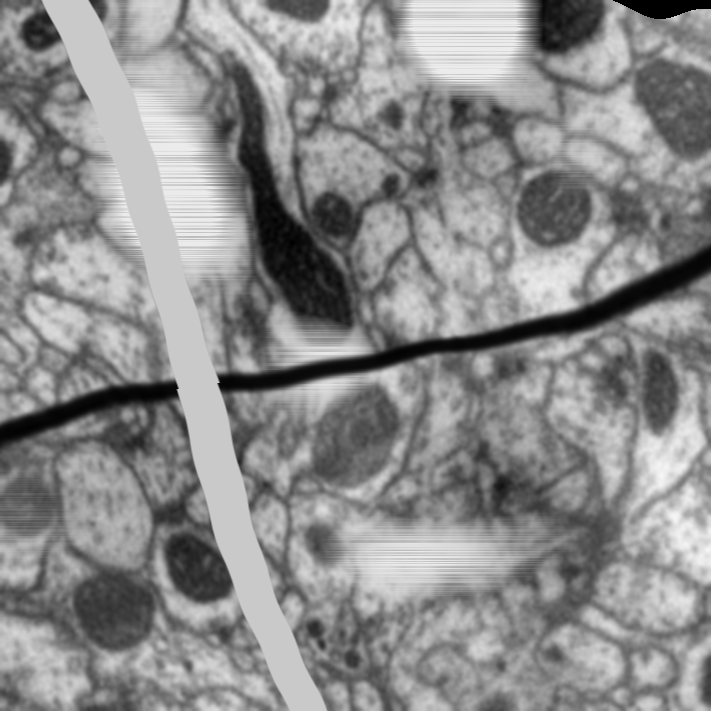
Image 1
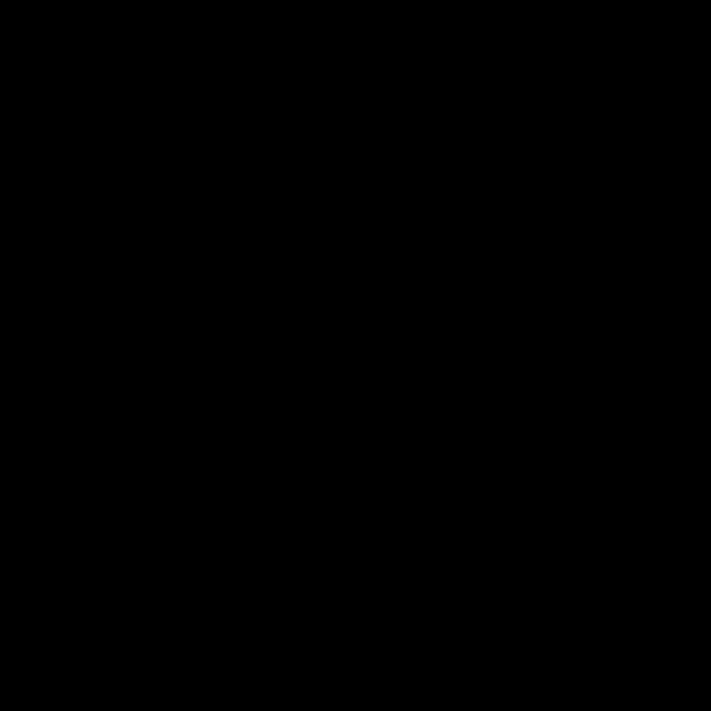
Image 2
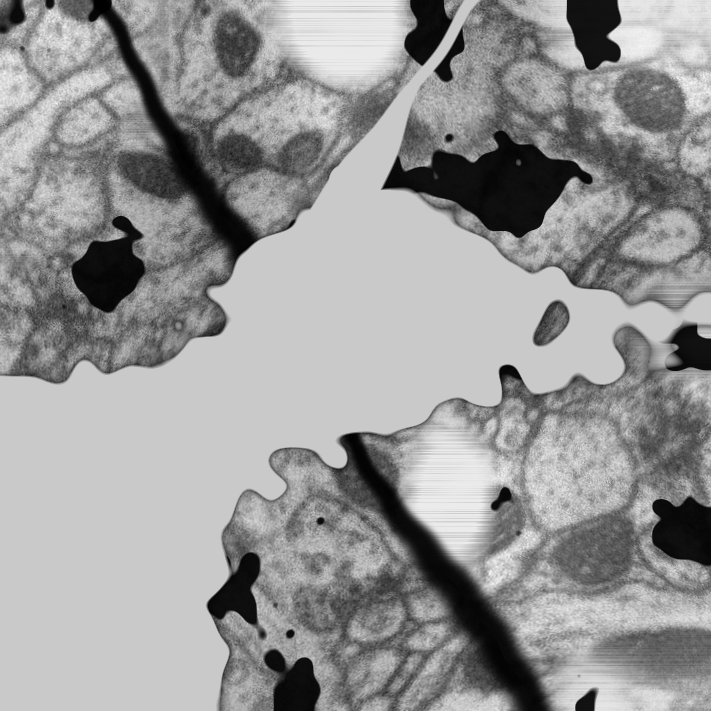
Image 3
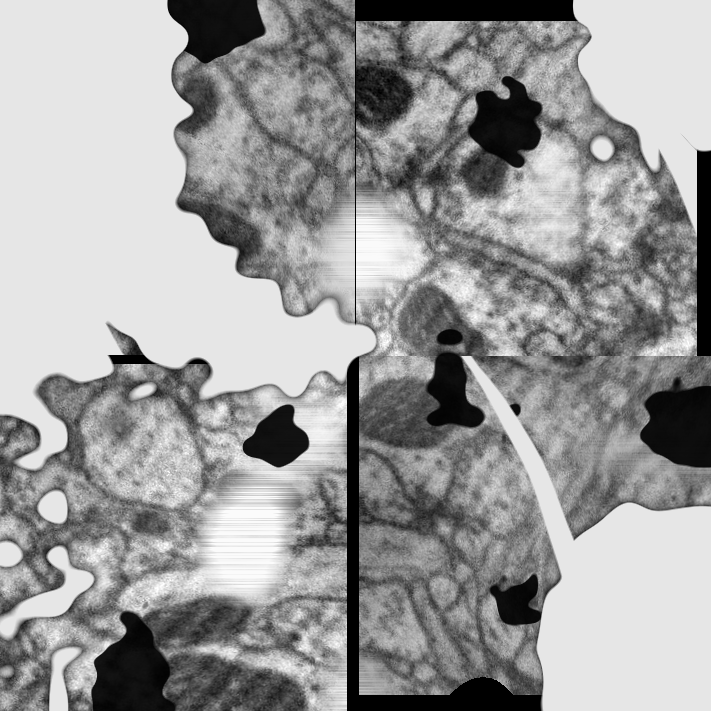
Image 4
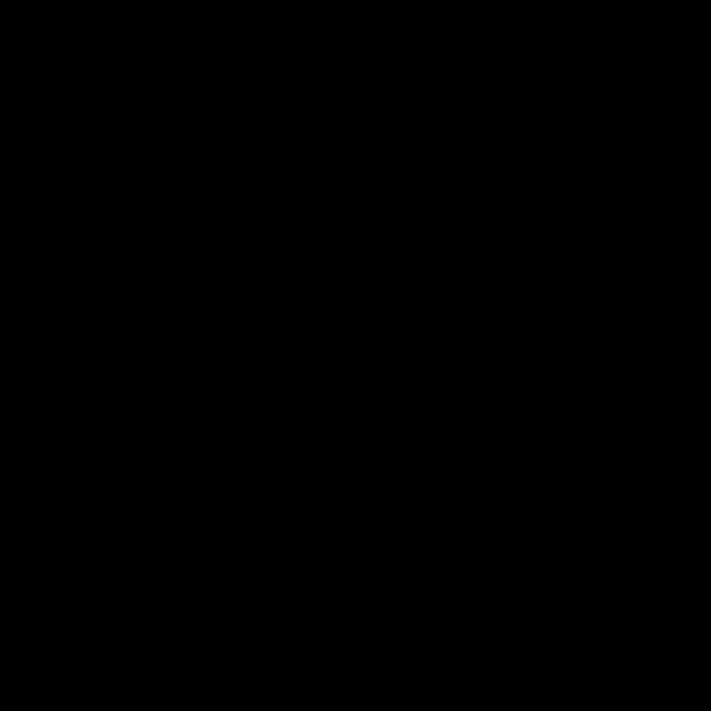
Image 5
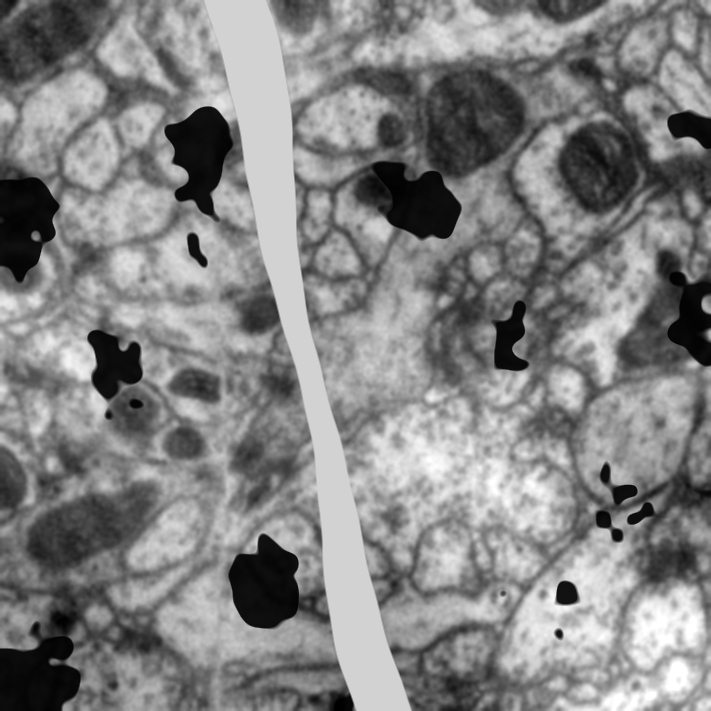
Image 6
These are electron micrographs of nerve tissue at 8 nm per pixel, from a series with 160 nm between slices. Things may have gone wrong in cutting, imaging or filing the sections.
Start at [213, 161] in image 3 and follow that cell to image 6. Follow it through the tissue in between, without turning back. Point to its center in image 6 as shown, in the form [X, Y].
[318, 221]

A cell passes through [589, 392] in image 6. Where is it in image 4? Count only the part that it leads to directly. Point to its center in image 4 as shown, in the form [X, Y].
[210, 409]

